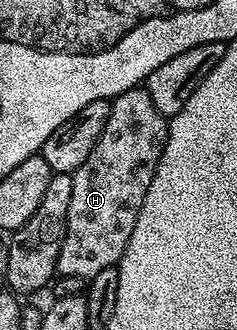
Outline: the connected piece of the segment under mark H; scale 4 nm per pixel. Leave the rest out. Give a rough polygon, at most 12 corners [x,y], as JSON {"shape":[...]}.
{"shape":[[113,97],[72,173],[60,275],[120,261],[169,120]]}

